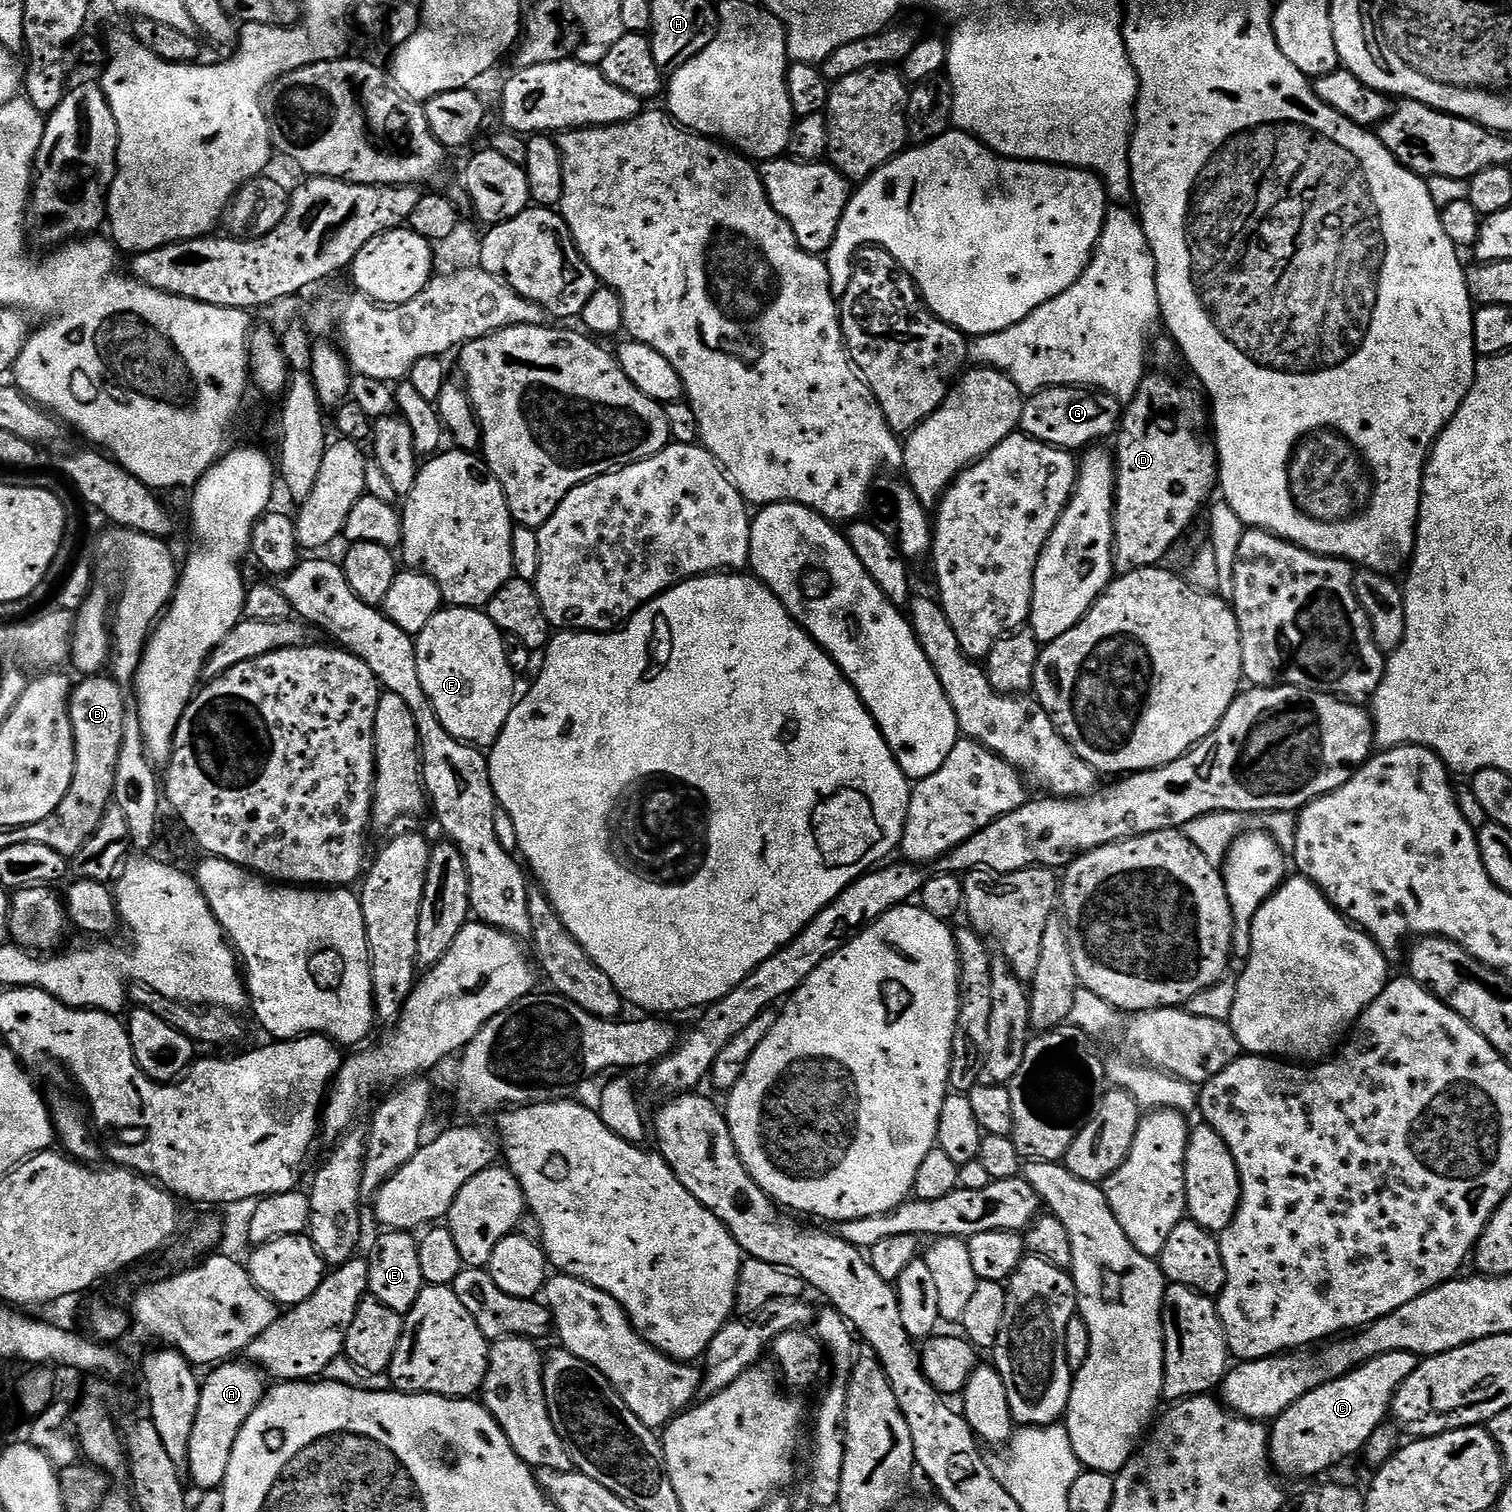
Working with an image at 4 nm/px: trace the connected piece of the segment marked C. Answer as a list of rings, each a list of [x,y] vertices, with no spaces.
[[[1391,1352],[1368,1360],[1360,1367],[1306,1393],[1294,1406],[1277,1416],[1270,1428],[1273,1469],[1284,1476],[1316,1476],[1343,1462],[1347,1456],[1363,1453],[1374,1430],[1385,1423],[1396,1392],[1414,1374],[1418,1358],[1412,1352]]]

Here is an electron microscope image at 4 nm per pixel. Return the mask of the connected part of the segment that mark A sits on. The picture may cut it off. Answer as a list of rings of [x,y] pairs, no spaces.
[[[224,1362],[213,1367],[209,1371],[212,1373],[208,1377],[205,1375],[200,1385],[198,1418],[194,1418],[188,1463],[188,1470],[200,1490],[219,1489],[223,1485],[234,1442],[238,1442],[246,1418],[254,1414],[266,1391],[266,1376],[261,1369],[246,1362],[236,1363],[240,1362]]]

